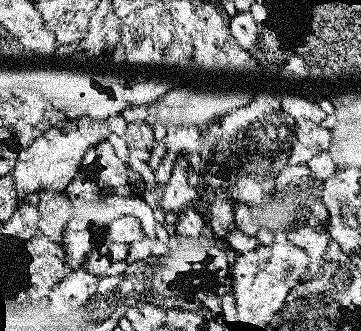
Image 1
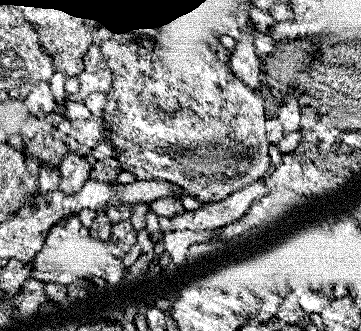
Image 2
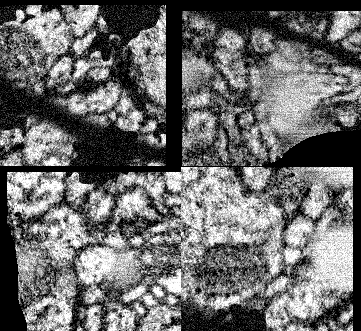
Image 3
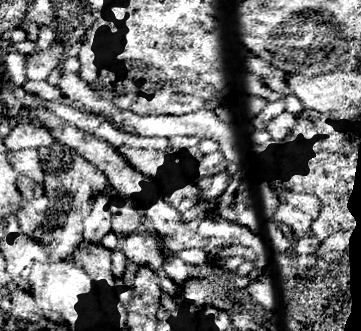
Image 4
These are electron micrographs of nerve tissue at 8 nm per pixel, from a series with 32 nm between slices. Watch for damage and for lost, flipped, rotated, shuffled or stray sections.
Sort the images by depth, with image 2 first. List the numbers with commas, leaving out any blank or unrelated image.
2, 1, 3, 4

